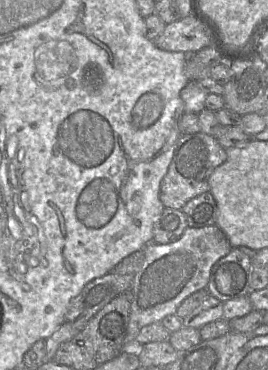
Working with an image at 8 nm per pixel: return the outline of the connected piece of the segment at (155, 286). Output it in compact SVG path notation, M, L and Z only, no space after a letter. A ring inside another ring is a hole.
M217 225L187 227L175 242L146 245L143 265L132 276L132 302L125 348L136 348L136 337L143 327L161 322L164 317L175 314L188 296L206 289L212 267L231 249L229 240Z

